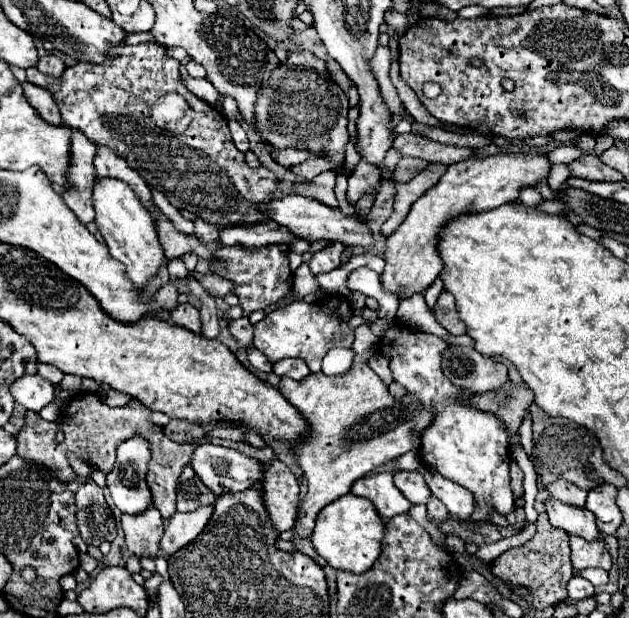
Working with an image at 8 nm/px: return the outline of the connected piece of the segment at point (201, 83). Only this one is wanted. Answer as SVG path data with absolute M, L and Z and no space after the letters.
M182 66L180 68L180 72L182 72L182 80L184 80L184 84L186 84L186 88L190 90L190 92L194 92L198 98L202 98L202 100L206 100L208 104L216 104L216 102L220 102L220 94L218 94L218 90L214 88L214 84L210 84L210 80L206 80L206 78L200 78L200 80L196 80L196 78L190 78L188 74L186 74L186 68Z

